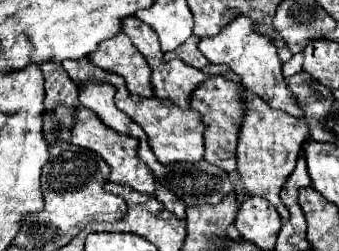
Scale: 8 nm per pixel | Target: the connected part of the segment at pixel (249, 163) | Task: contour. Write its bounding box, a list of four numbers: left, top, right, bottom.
[237,92,309,220]

